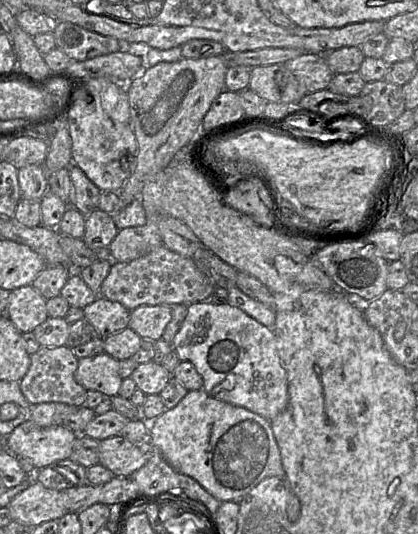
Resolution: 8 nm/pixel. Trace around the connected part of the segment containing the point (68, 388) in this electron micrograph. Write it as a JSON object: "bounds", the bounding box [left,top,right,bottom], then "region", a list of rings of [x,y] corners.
{"bounds":[20,345,87,406],"region":[[[67,345],[59,347],[41,346],[30,355],[30,366],[20,380],[20,389],[30,404],[59,402],[74,406],[84,406],[87,390],[76,381],[79,359]]]}

